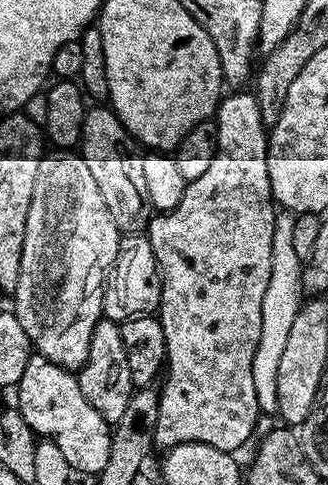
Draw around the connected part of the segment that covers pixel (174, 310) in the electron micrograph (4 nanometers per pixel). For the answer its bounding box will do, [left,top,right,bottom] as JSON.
[145,90,277,454]

